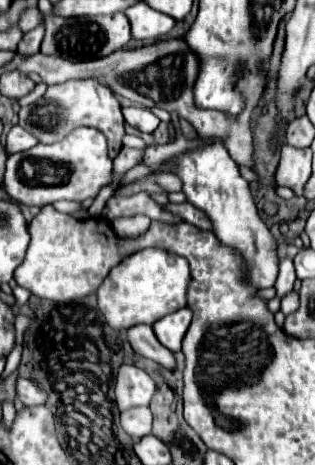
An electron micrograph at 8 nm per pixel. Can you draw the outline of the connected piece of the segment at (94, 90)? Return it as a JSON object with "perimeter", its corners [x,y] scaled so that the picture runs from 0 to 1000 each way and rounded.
{"perimeter":[[[241,170],[241,174],[210,174],[190,183],[152,187],[140,209],[121,217],[121,226],[70,230],[63,269],[83,282],[95,282],[102,290],[114,290],[127,299],[127,308],[178,308],[254,269],[305,273],[343,299],[349,338],[375,333],[375,325],[387,316],[381,303],[394,290],[394,252],[387,252],[387,239],[381,239],[381,226],[375,226],[362,200],[298,170]]]}

